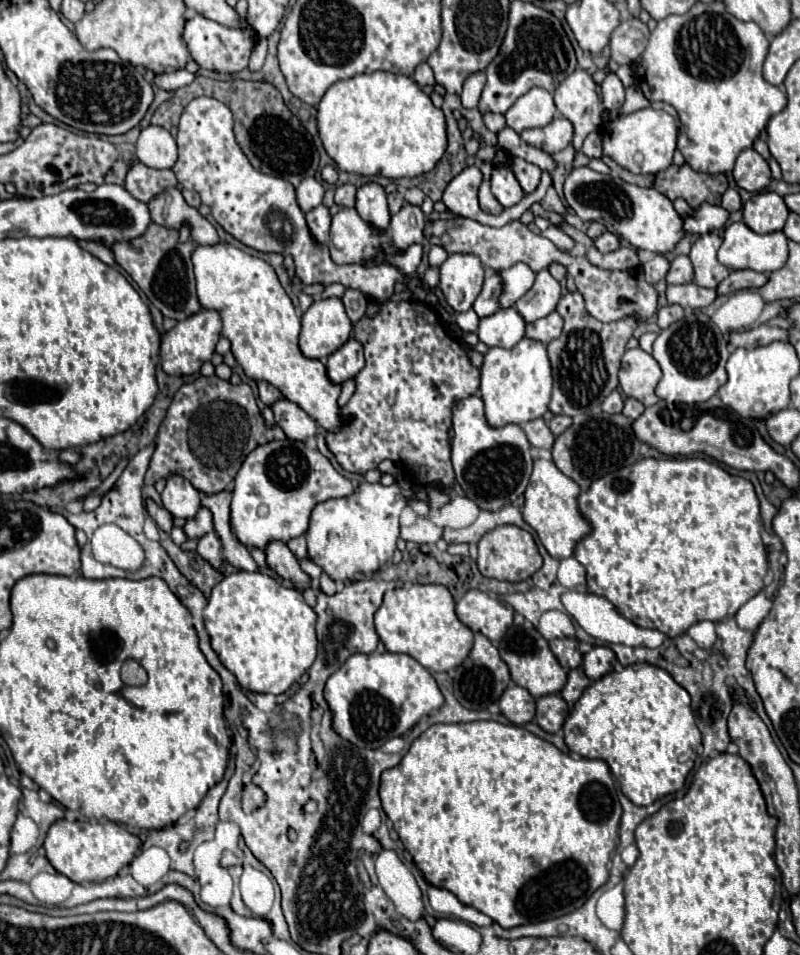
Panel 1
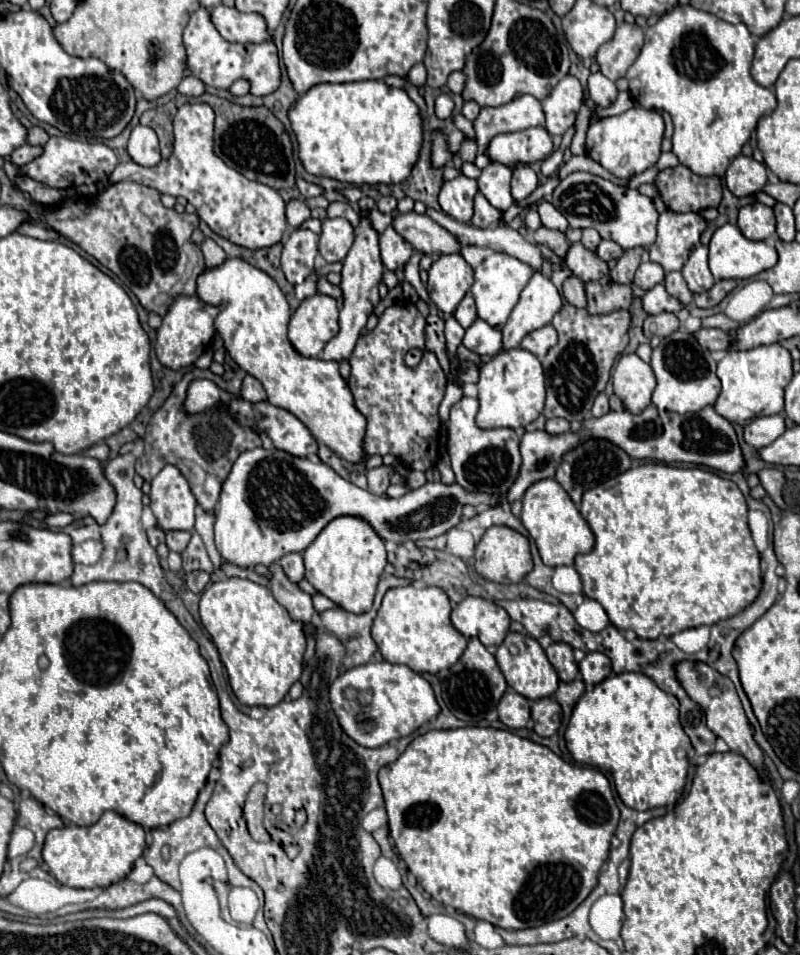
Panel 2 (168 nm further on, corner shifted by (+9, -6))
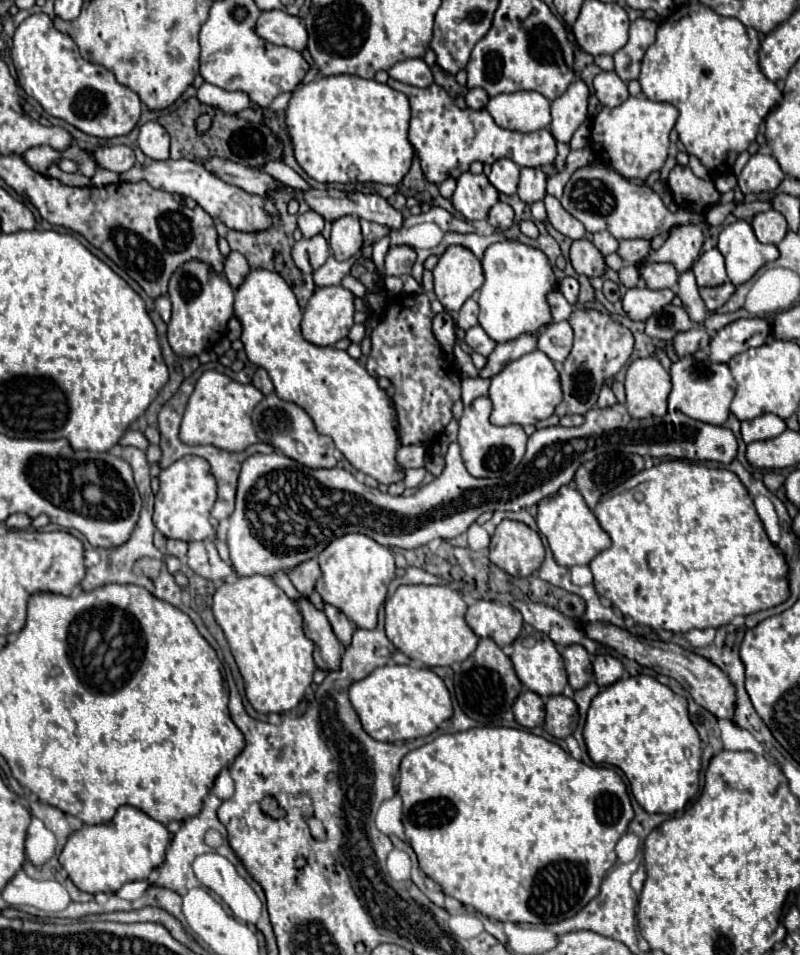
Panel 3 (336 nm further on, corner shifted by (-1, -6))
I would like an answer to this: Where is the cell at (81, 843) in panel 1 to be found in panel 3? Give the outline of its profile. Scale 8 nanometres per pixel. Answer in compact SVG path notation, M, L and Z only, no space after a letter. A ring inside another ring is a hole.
M121 806L113 820L97 826L85 824L81 830L73 832L59 862L79 890L89 894L117 892L127 882L147 880L151 870L163 862L169 842L171 836L165 824L153 820L135 806Z

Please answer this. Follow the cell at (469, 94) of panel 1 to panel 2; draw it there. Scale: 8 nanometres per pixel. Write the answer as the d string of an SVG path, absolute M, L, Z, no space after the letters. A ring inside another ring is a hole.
M453 72L447 80L447 88L453 92L453 94L461 94L461 90L465 88L465 72Z

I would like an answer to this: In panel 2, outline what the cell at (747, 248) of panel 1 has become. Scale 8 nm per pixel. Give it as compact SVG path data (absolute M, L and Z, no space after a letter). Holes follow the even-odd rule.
M723 224L715 230L711 242L709 242L709 268L715 280L733 278L733 280L747 280L751 276L757 276L761 270L769 270L769 266L777 264L777 250L765 242L753 242L747 240L741 230L733 224Z

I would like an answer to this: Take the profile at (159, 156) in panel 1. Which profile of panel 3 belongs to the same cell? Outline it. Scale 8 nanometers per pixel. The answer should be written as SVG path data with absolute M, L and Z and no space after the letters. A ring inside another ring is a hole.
M147 122L139 128L139 148L153 160L169 158L169 134L159 122Z

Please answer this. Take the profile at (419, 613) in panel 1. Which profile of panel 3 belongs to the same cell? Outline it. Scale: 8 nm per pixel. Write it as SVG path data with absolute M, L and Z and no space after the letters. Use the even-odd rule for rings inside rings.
M399 586L385 602L385 632L395 648L425 666L451 666L463 662L479 638L465 622L467 604L449 586Z

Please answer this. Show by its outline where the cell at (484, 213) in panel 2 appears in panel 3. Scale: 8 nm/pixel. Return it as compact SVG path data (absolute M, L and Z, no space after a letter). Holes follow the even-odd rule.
M497 202L489 212L489 224L495 230L509 230L513 226L513 208L509 204Z

